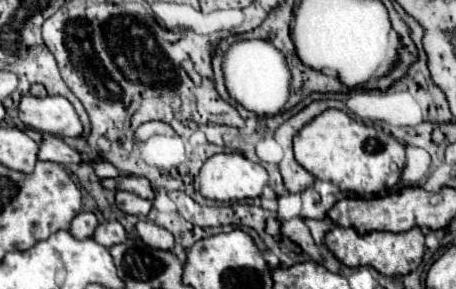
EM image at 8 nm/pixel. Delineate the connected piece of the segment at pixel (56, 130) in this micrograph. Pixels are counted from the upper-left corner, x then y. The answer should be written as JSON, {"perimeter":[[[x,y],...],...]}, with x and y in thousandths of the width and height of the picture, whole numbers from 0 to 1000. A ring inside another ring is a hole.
{"perimeter":[[[64,325],[42,353],[37,381],[55,436],[77,443],[94,464],[116,464],[134,478],[160,478],[182,464],[182,436],[164,374],[138,332],[77,339]]]}

